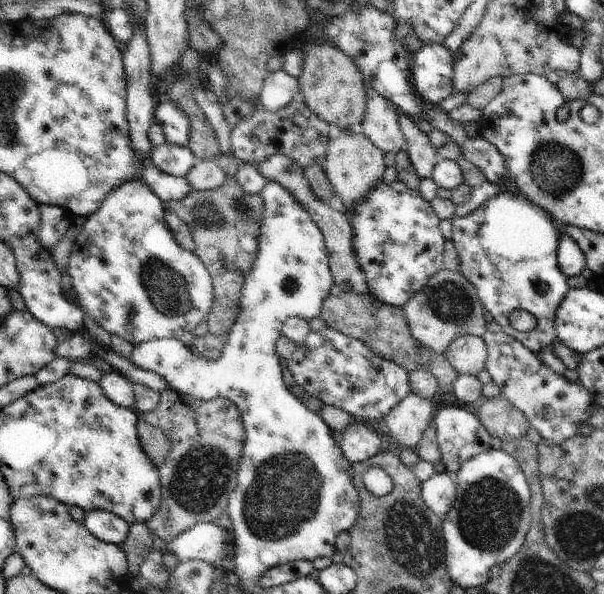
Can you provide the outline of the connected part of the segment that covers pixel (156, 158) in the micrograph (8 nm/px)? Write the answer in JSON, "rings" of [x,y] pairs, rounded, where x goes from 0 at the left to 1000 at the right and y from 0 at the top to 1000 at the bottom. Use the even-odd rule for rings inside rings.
{"rings":[[[276,237],[255,247],[250,258],[250,276],[257,276],[260,286],[291,298],[308,298],[323,271],[311,246],[283,246]]]}

